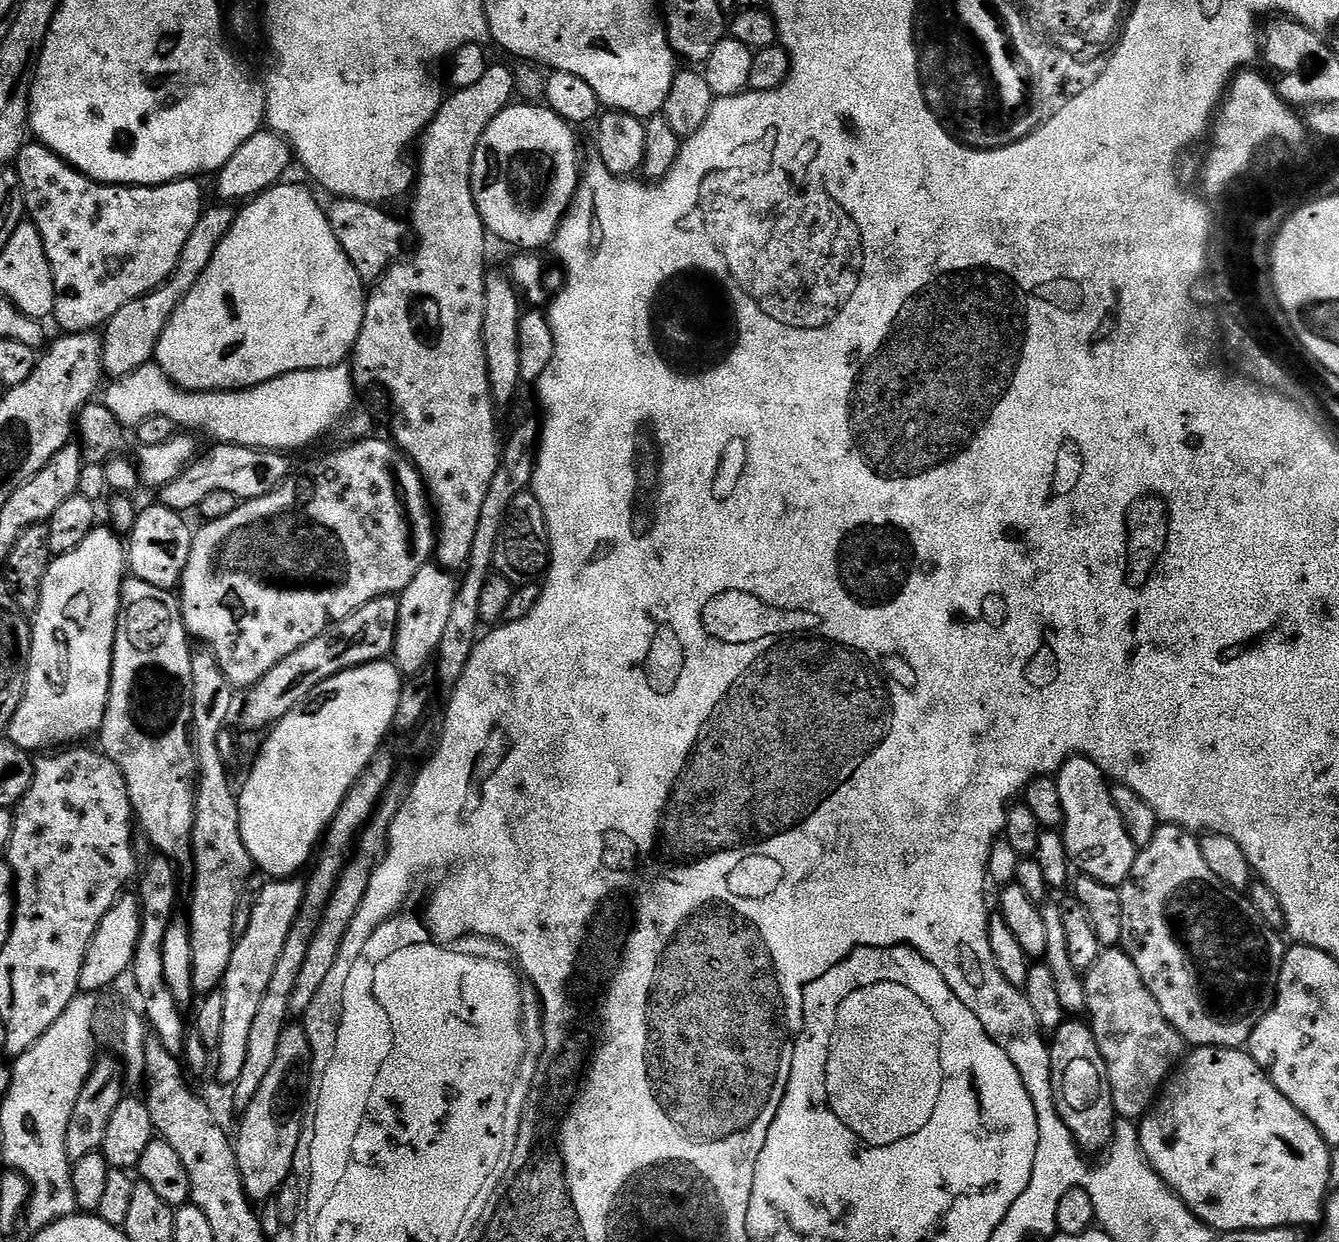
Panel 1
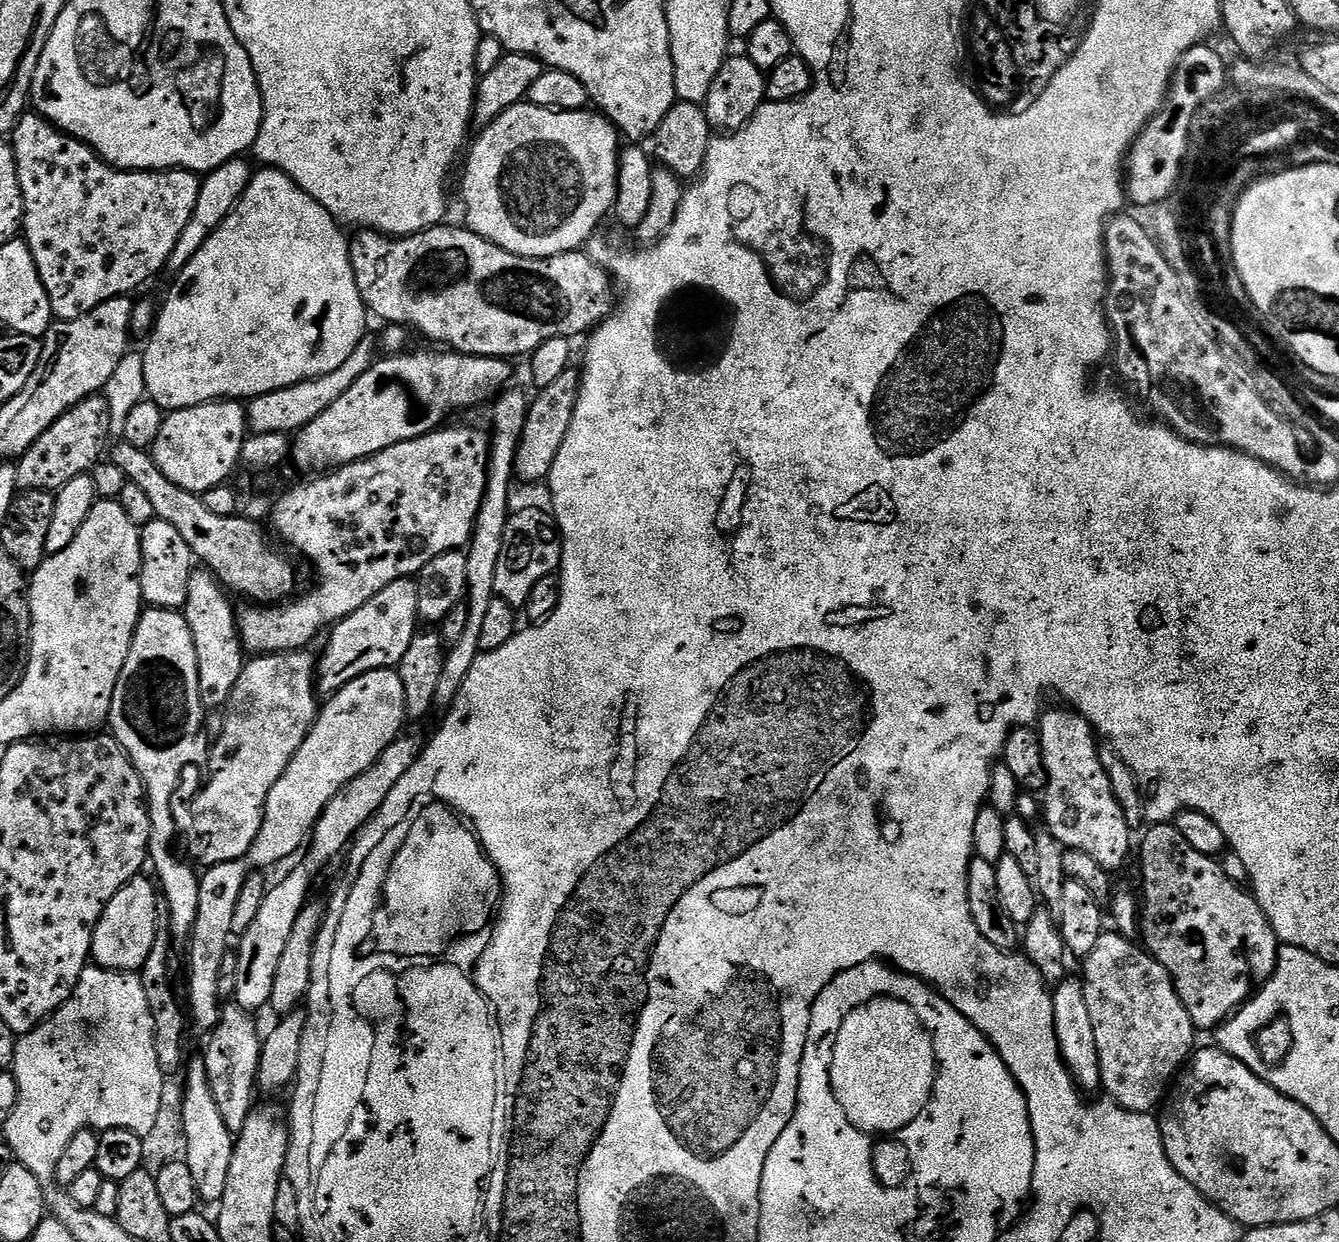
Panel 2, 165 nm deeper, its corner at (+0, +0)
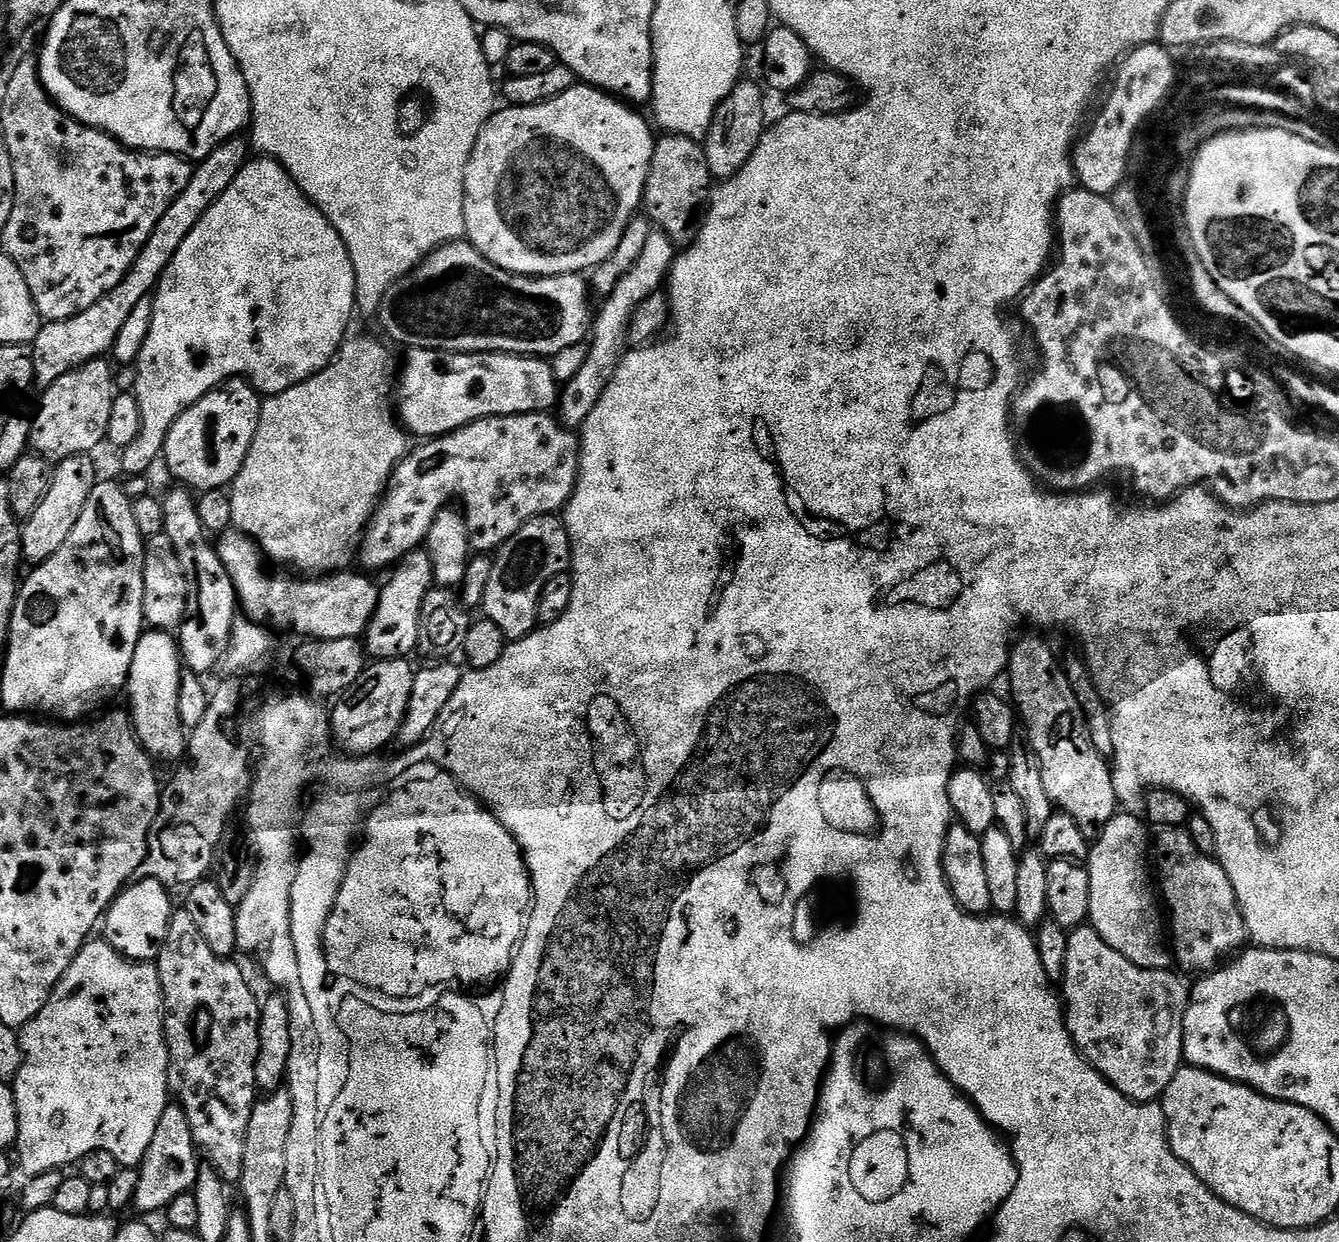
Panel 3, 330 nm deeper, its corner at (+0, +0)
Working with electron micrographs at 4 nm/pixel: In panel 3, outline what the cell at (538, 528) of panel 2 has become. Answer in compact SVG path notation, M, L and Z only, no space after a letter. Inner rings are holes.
M556 514L535 516L495 553L494 574L490 574L490 587L486 589L482 605L483 615L493 620L509 641L523 640L538 627L538 602L546 582L568 572L571 562L572 540L563 519Z

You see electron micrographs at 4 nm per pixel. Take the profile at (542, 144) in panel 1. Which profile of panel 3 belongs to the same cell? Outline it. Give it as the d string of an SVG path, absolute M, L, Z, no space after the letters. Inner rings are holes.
M583 82L566 90L566 94L541 104L502 108L493 111L492 117L480 131L480 138L470 154L470 162L464 171L464 231L468 243L474 245L487 260L494 262L494 266L519 276L561 276L584 274L589 270L595 270L610 258L610 254L614 254L614 250L618 250L618 242L622 242L622 236L626 234L629 222L641 211L644 187L648 181L652 155L656 149L656 140L648 129L647 122L636 113L639 111L635 107Z

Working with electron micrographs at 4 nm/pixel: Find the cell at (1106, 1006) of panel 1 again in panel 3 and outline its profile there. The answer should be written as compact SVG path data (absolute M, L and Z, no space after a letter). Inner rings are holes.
M1090 926L1069 931L1062 981L1068 1033L1084 1059L1138 1104L1159 1101L1185 1063L1184 1012L1190 992L1174 973L1134 966Z

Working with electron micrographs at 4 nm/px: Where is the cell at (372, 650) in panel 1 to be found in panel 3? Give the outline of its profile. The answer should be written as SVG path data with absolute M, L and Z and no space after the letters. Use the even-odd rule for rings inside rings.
M424 550L411 552L392 574L388 585L385 583L380 589L380 605L377 606L366 633L367 651L371 655L373 652L376 660L398 660L411 657L410 654L415 650L416 644L418 648L422 640L424 599L428 591L434 587L432 562L427 551Z

